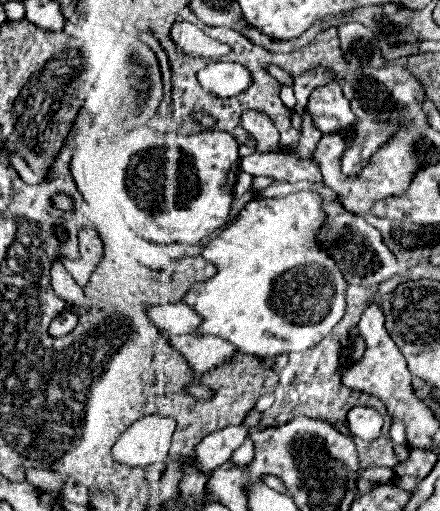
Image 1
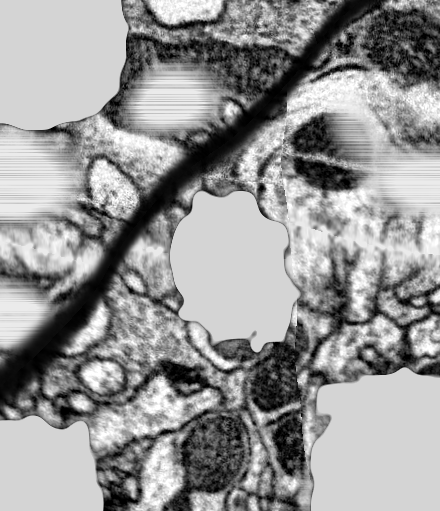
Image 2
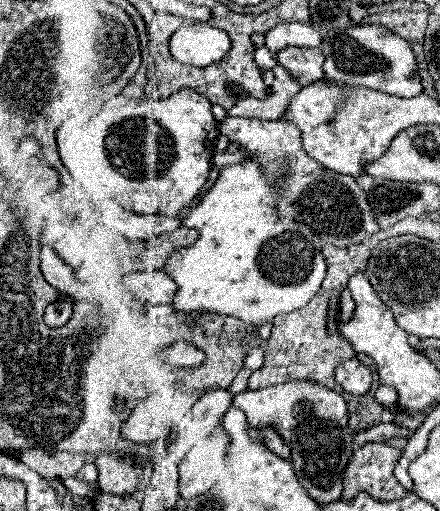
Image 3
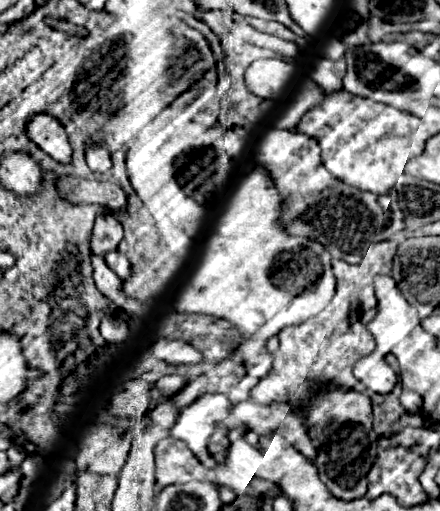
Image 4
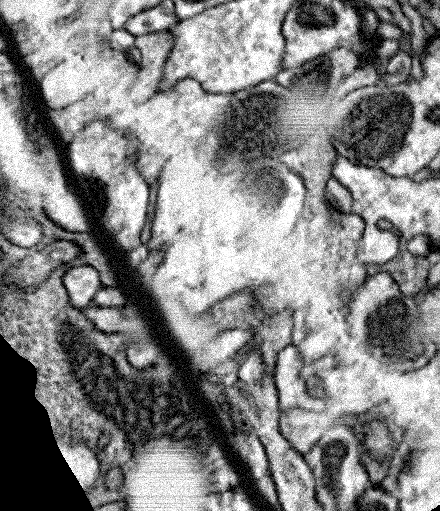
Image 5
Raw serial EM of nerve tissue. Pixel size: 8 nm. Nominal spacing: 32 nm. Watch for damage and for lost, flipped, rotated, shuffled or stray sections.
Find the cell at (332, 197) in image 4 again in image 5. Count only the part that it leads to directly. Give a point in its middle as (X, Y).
(266, 119)

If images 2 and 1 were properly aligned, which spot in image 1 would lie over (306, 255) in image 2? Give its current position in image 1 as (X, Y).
(267, 220)

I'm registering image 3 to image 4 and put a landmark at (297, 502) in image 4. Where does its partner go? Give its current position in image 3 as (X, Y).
(274, 509)

